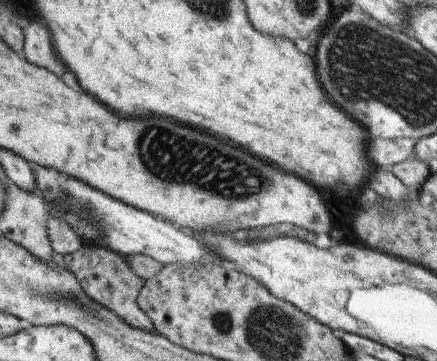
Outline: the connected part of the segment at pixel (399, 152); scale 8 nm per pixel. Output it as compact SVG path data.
M410 138L372 139L366 141L368 157L384 169L390 169L394 164L413 156L414 143Z

